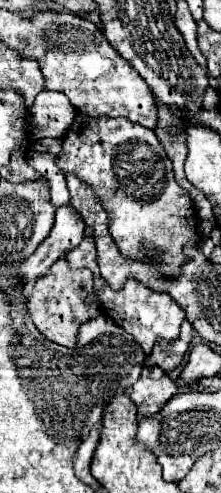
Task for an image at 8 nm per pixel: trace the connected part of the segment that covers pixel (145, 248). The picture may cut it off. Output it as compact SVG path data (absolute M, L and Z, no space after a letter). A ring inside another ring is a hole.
M76 113L71 129L63 137L63 151L57 157L57 167L63 173L73 173L93 189L93 193L99 197L105 211L109 213L109 233L125 257L153 265L161 277L167 279L179 277L181 267L189 261L189 257L183 253L185 247L187 245L199 247L203 237L197 229L199 219L191 203L191 197L183 187L177 185L171 159L167 157L165 149L161 147L159 139L151 129L139 123L131 123L125 117L111 119L111 117L87 117L85 113ZM155 253L161 253L159 263L151 261Z

